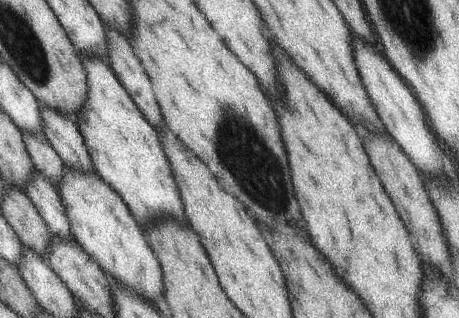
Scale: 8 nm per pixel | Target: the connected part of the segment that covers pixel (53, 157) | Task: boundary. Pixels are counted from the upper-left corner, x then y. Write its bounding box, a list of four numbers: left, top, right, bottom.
[23,132,65,188]

